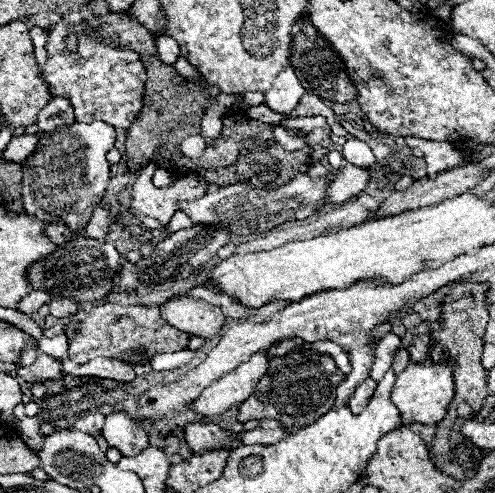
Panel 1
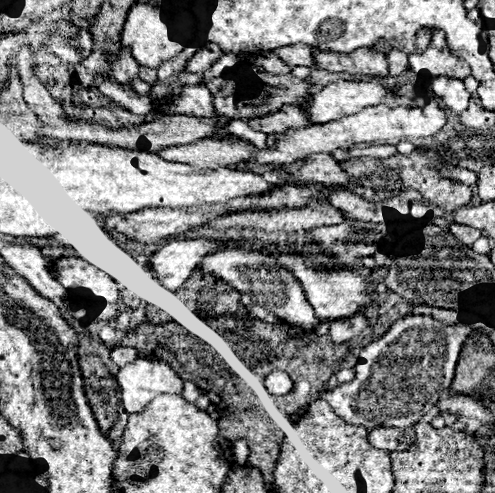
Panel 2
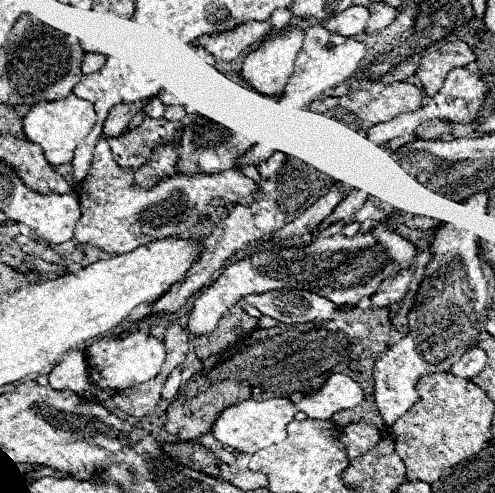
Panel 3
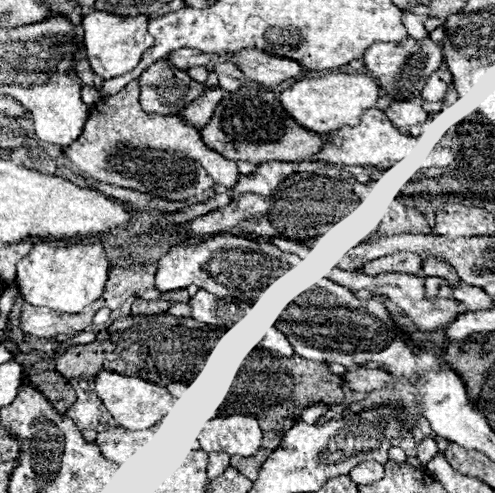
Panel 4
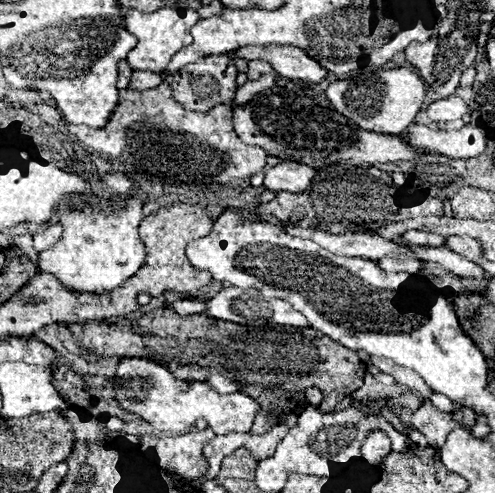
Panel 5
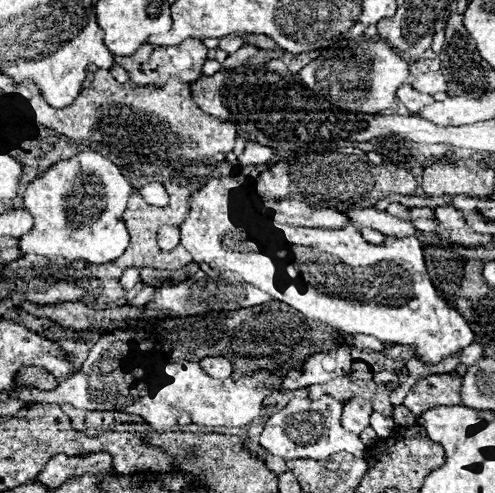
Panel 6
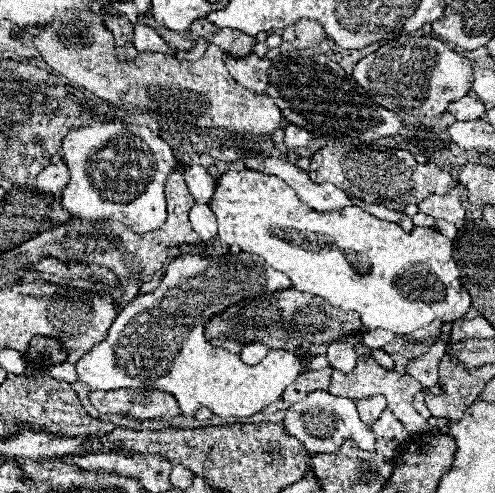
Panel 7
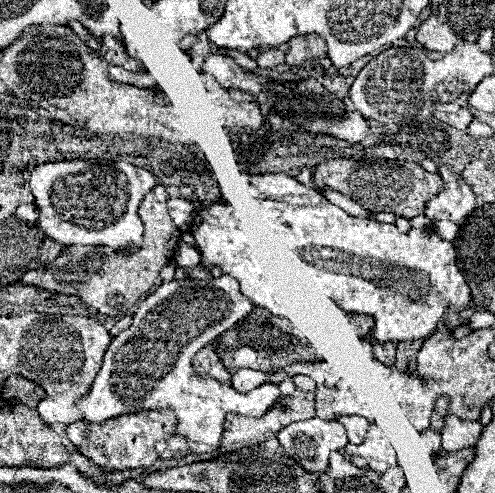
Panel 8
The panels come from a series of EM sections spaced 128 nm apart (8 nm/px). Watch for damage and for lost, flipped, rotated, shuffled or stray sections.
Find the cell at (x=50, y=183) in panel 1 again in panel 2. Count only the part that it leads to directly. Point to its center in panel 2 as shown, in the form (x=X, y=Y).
(x=402, y=376)

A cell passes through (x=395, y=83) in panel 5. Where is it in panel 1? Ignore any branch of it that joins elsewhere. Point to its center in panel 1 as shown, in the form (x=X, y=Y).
(x=226, y=392)

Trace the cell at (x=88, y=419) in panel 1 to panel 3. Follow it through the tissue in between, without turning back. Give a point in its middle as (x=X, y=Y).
(x=382, y=17)

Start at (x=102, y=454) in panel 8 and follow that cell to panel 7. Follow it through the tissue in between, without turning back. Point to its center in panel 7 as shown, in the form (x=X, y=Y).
(x=142, y=404)

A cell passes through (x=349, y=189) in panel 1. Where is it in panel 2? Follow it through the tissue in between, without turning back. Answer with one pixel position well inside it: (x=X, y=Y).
(x=175, y=262)

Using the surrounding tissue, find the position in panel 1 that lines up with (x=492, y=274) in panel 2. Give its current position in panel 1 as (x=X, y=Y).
(x=20, y=288)

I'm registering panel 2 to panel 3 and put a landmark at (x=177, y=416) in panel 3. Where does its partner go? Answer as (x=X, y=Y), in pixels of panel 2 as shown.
(x=100, y=343)

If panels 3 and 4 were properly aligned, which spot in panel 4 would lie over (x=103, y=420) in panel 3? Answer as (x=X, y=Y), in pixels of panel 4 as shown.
(x=13, y=322)

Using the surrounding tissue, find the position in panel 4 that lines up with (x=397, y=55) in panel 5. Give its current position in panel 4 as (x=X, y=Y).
(x=359, y=55)

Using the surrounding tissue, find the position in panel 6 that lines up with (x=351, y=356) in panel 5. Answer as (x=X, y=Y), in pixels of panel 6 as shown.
(x=331, y=336)

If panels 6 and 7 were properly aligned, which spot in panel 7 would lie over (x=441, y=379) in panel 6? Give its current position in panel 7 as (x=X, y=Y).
(x=462, y=385)

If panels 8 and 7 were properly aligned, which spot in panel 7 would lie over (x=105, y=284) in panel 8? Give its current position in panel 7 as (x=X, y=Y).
(x=124, y=250)

